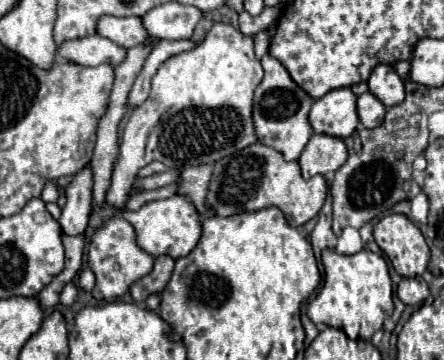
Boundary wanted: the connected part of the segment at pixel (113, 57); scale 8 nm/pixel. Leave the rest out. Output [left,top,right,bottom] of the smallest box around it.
[58,35,126,67]

